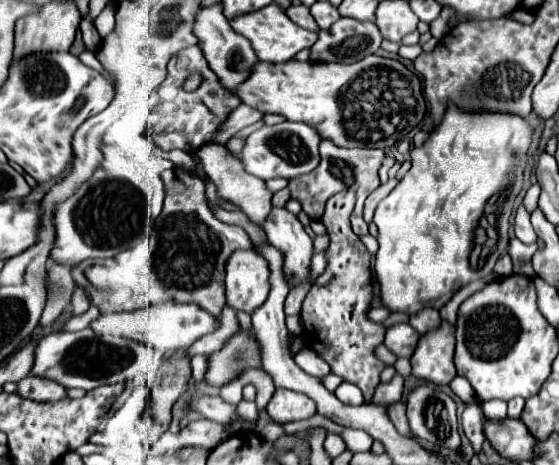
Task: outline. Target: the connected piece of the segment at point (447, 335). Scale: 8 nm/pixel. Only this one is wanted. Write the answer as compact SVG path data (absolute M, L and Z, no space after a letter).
M442 322L436 332L428 332L418 342L416 352L412 354L412 376L446 386L454 380L454 328Z

